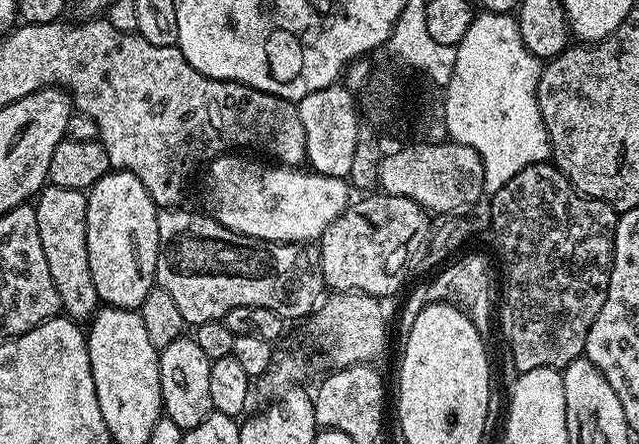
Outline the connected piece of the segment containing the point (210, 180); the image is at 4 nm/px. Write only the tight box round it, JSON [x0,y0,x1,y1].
[202,151,352,243]

